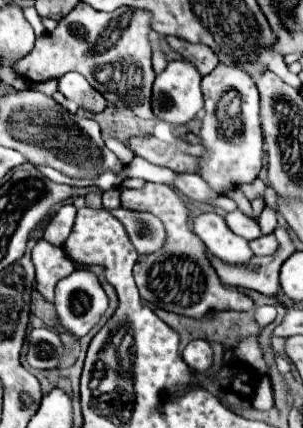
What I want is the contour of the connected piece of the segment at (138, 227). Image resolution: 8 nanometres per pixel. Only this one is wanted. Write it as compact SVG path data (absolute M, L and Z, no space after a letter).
M125 207L113 209L111 215L123 223L123 227L129 233L131 243L135 245L135 249L141 255L151 255L151 253L163 249L163 243L167 241L167 231L155 215L129 211Z

